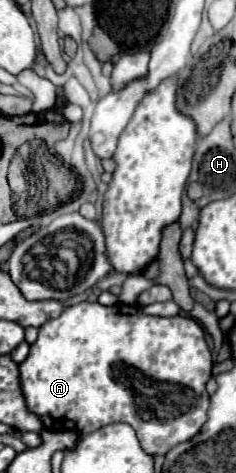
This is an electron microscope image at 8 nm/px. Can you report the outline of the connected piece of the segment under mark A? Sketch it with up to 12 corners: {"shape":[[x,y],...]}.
{"shape":[[79,302],[19,364],[43,428],[125,422],[147,454],[205,424],[193,318]]}

